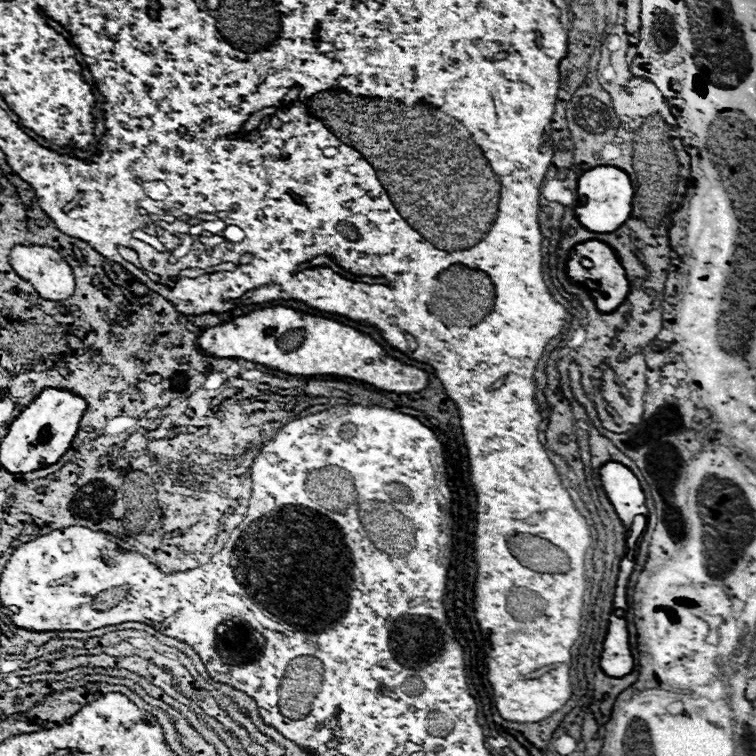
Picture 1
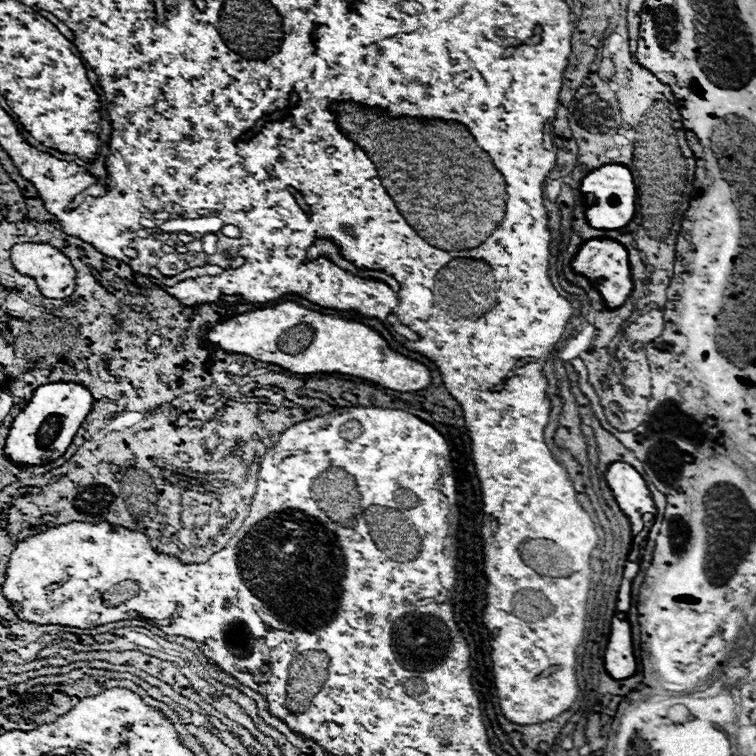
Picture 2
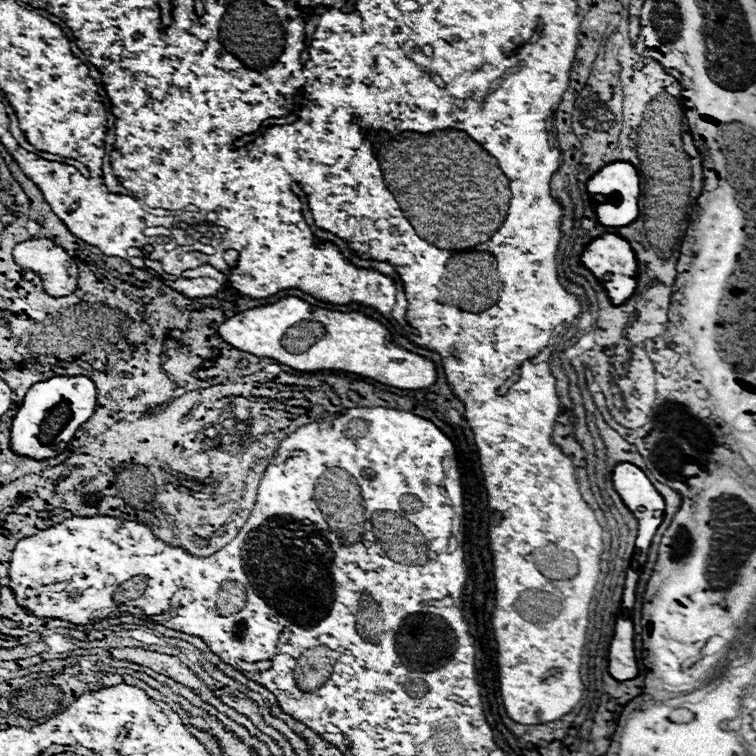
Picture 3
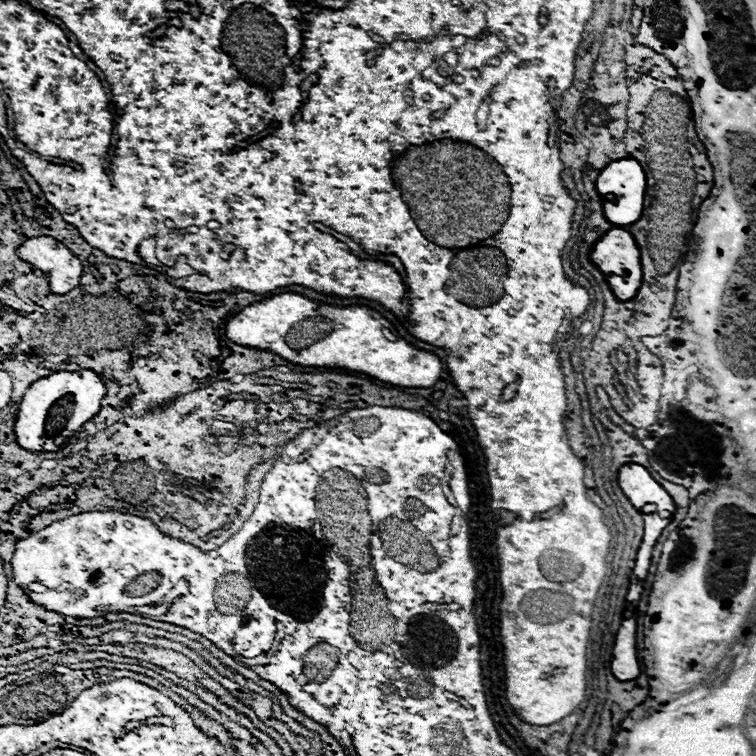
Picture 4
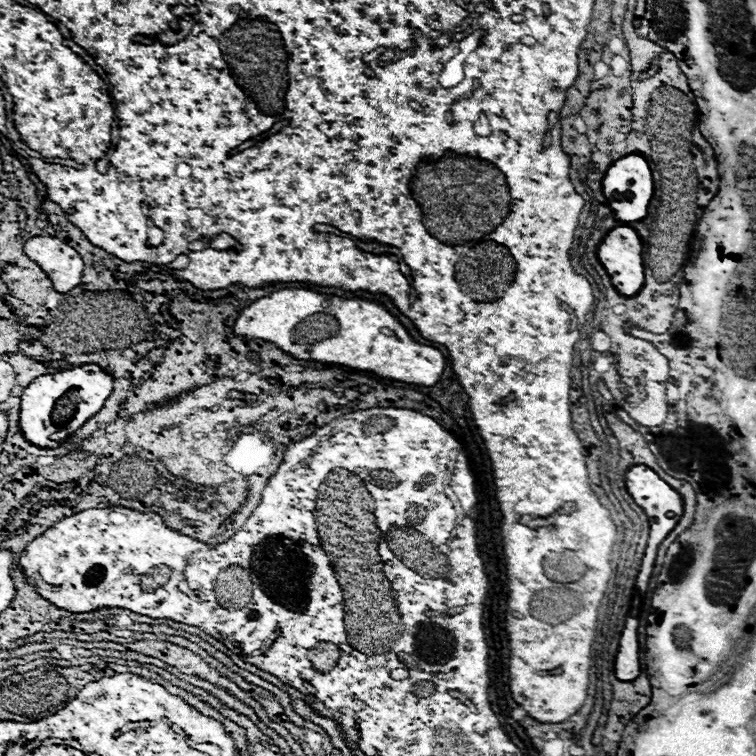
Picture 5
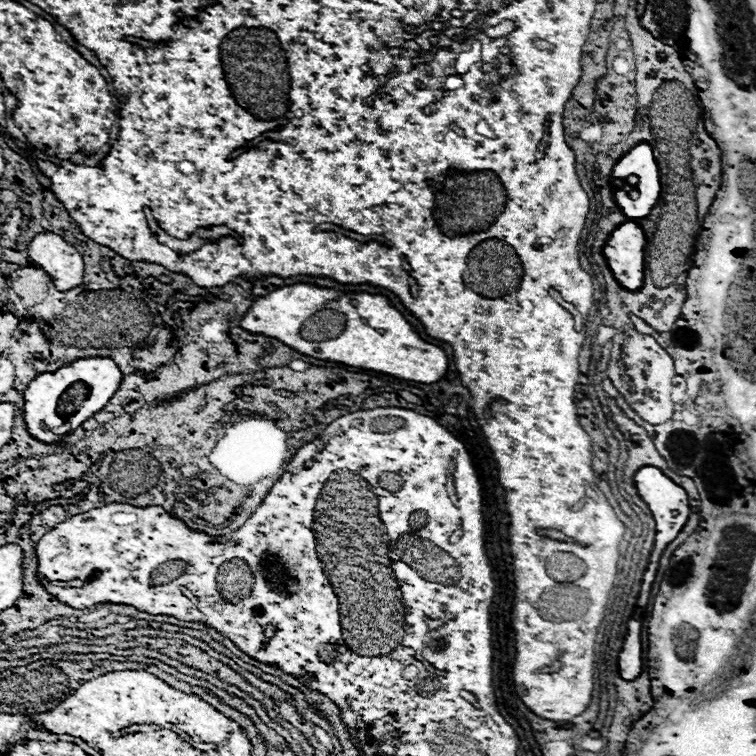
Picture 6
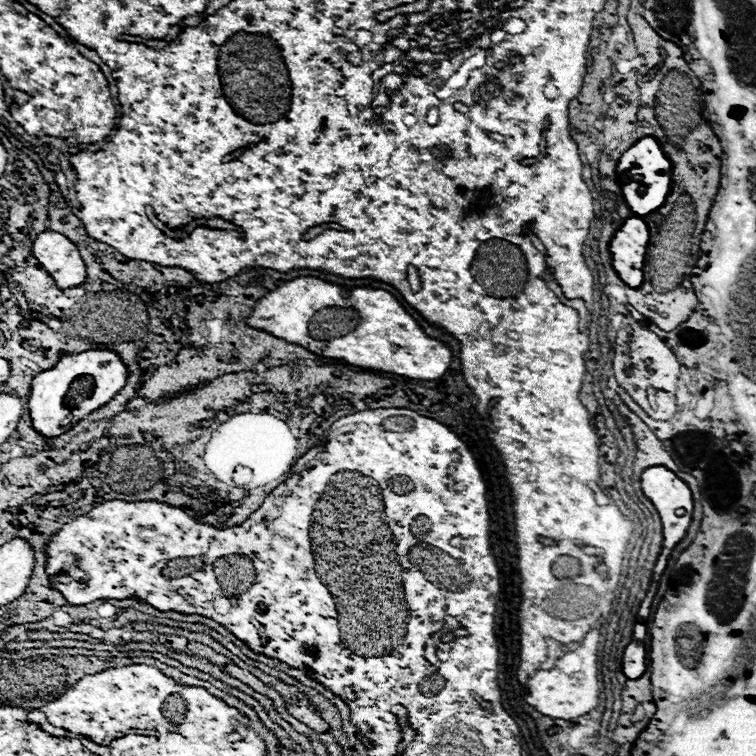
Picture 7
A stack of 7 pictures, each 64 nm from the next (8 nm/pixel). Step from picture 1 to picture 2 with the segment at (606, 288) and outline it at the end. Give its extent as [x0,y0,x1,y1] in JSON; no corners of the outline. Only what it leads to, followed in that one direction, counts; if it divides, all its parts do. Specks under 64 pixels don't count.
[572,238,634,308]

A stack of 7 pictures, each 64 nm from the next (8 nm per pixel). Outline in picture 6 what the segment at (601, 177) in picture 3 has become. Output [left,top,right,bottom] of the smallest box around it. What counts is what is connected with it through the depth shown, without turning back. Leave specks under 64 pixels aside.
[610,144,660,220]

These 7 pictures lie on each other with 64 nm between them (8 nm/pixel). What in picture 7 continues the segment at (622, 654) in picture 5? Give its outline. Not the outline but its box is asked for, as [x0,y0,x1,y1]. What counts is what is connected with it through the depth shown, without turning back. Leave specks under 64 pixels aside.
[622,624,646,680]

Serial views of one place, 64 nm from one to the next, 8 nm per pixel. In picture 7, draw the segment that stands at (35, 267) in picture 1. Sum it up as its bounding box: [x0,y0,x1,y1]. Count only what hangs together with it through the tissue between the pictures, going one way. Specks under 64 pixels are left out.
[32,230,86,288]

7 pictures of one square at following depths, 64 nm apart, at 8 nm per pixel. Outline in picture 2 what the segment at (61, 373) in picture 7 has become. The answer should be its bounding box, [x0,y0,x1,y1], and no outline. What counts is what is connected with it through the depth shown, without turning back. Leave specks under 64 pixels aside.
[4,382,92,466]

